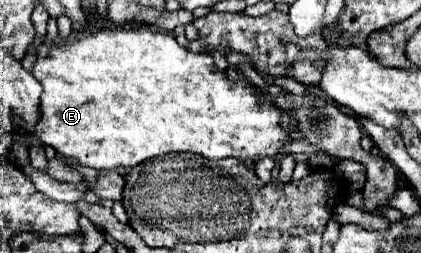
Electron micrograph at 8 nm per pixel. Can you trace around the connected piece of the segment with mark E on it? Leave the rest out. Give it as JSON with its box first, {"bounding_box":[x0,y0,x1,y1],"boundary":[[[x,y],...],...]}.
{"bounding_box":[27,25,293,169],"boundary":[[[123,25],[123,27],[109,27],[101,31],[87,31],[81,39],[67,41],[63,45],[39,45],[37,47],[37,63],[33,69],[35,79],[43,85],[41,95],[41,121],[35,129],[27,129],[29,133],[35,133],[43,145],[53,147],[57,153],[61,153],[65,159],[73,159],[79,165],[87,165],[93,169],[117,169],[117,167],[135,167],[147,159],[167,155],[167,153],[197,153],[205,159],[225,159],[235,157],[239,161],[255,161],[263,157],[285,157],[285,143],[293,141],[293,135],[289,135],[281,127],[281,111],[271,101],[259,101],[257,93],[253,93],[253,85],[247,81],[229,81],[225,77],[225,71],[215,67],[215,61],[209,53],[191,53],[189,49],[181,47],[175,37],[167,31],[151,31],[147,25]]]}

